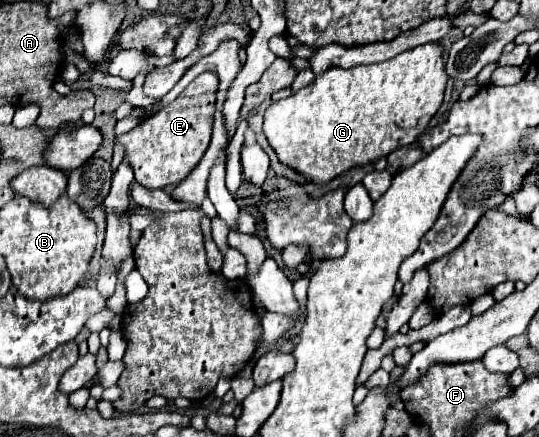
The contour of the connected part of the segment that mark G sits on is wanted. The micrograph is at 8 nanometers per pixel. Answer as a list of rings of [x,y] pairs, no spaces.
[[[440,42],[416,46],[380,64],[354,66],[348,70],[330,68],[322,76],[316,76],[310,86],[272,104],[264,114],[264,134],[284,166],[296,170],[314,184],[328,184],[354,166],[376,162],[398,148],[412,146],[438,112],[446,80]]]

